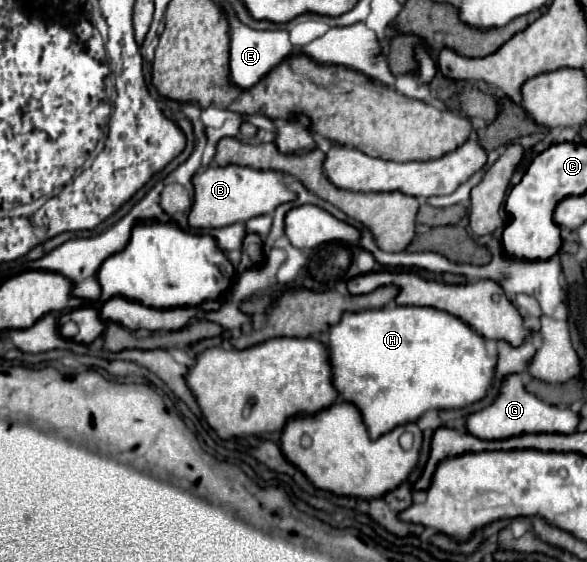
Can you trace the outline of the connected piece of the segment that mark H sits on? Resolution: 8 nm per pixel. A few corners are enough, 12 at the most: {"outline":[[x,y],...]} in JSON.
{"outline":[[432,307],[346,311],[334,389],[372,439],[466,407],[496,357]]}

